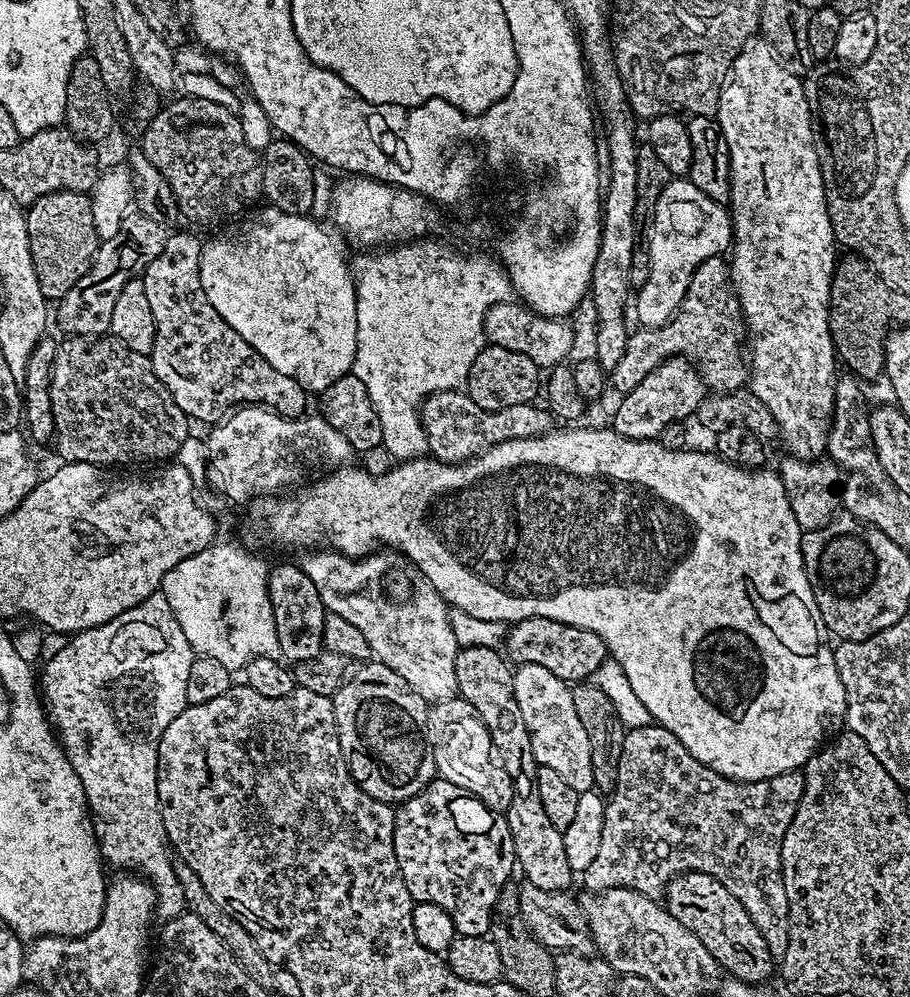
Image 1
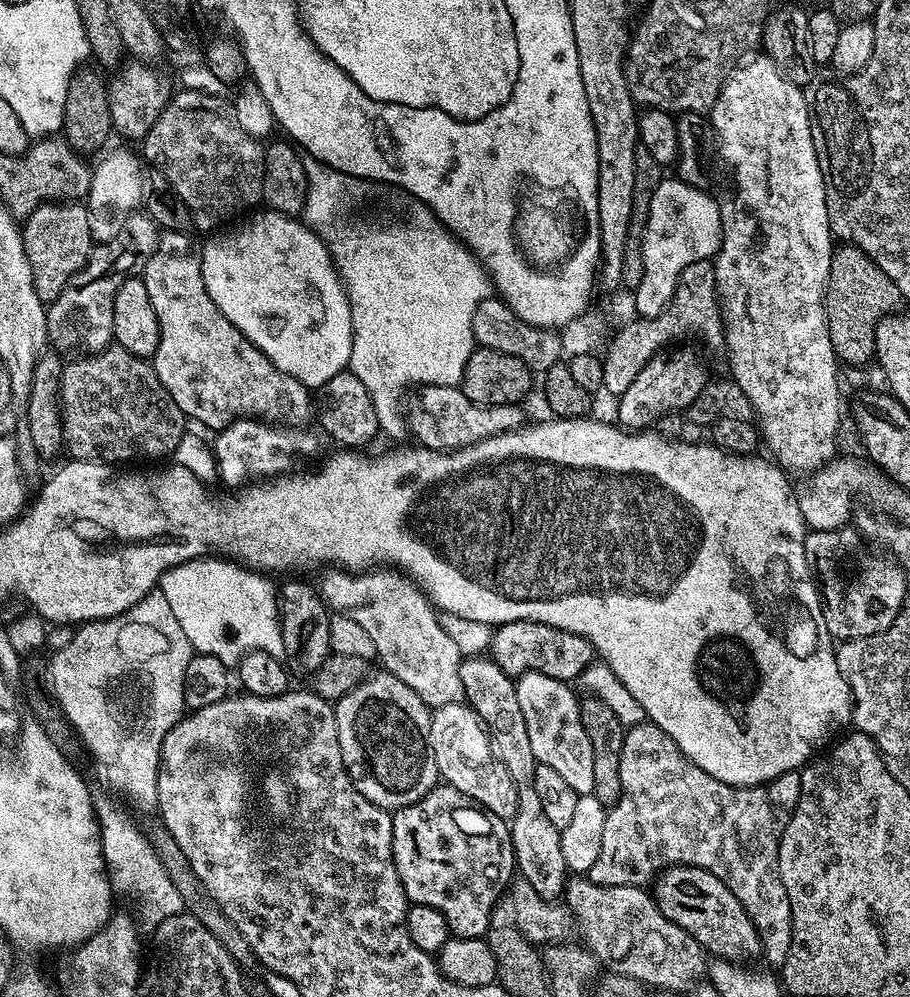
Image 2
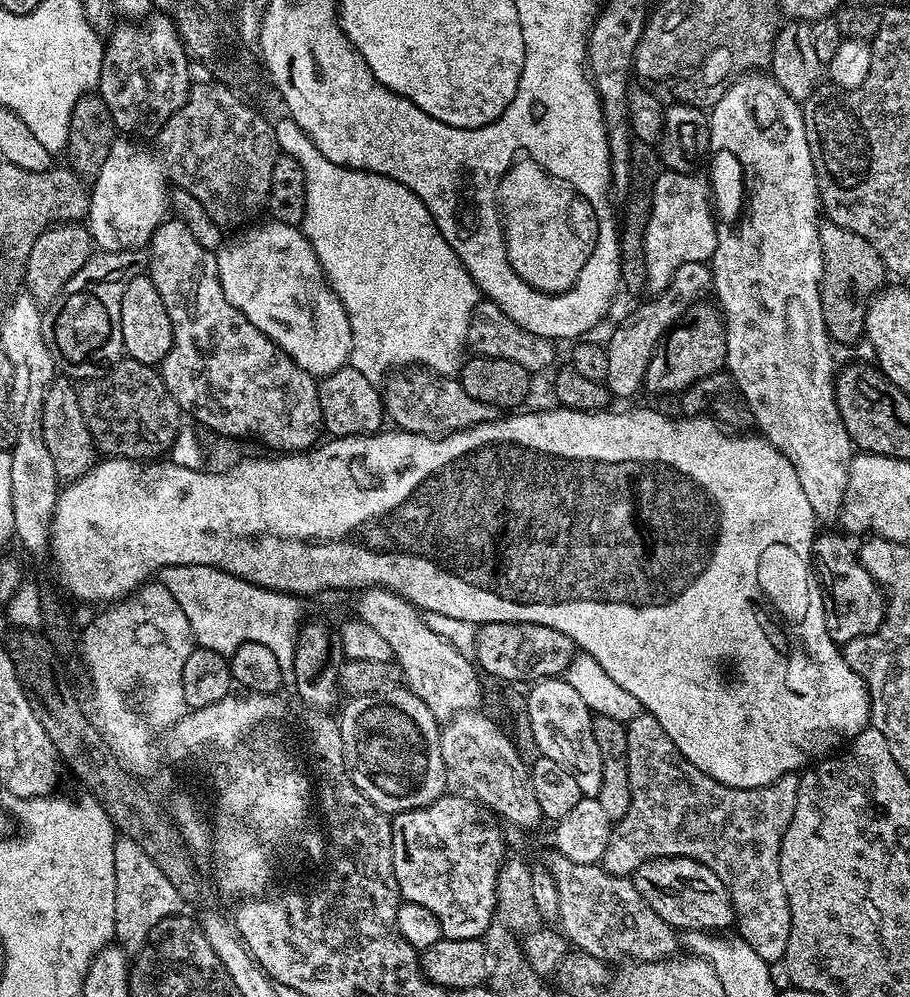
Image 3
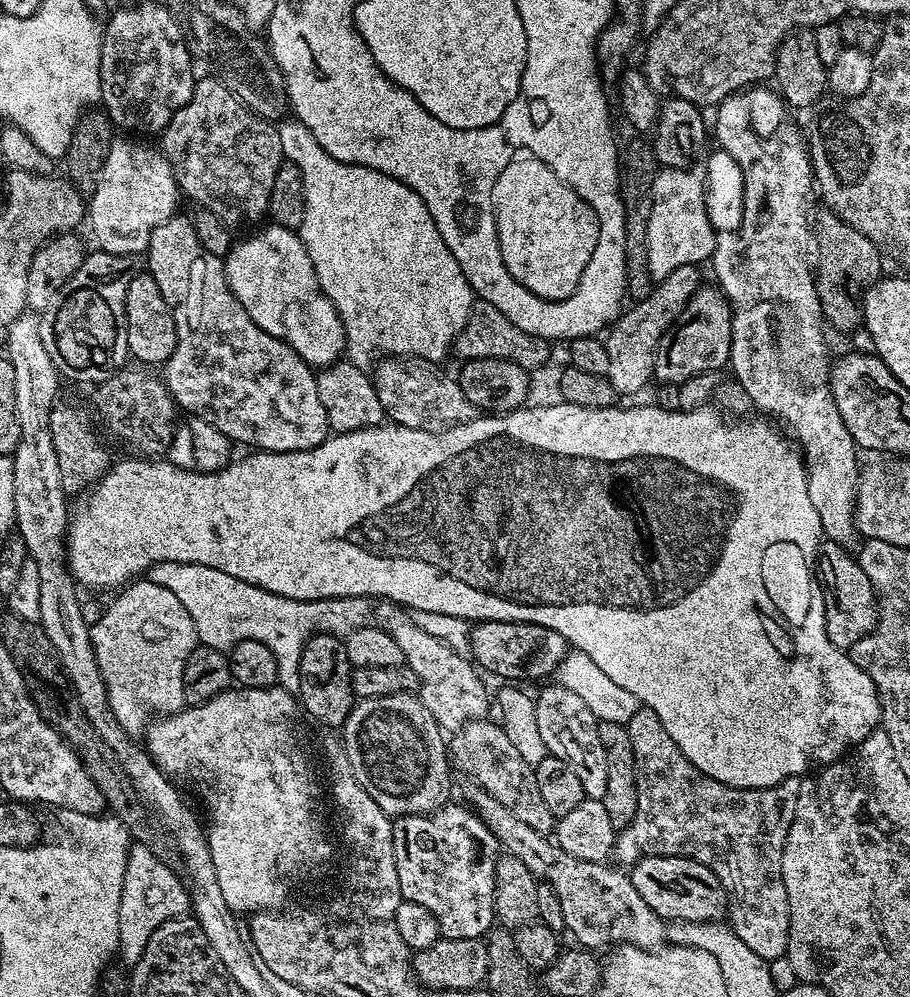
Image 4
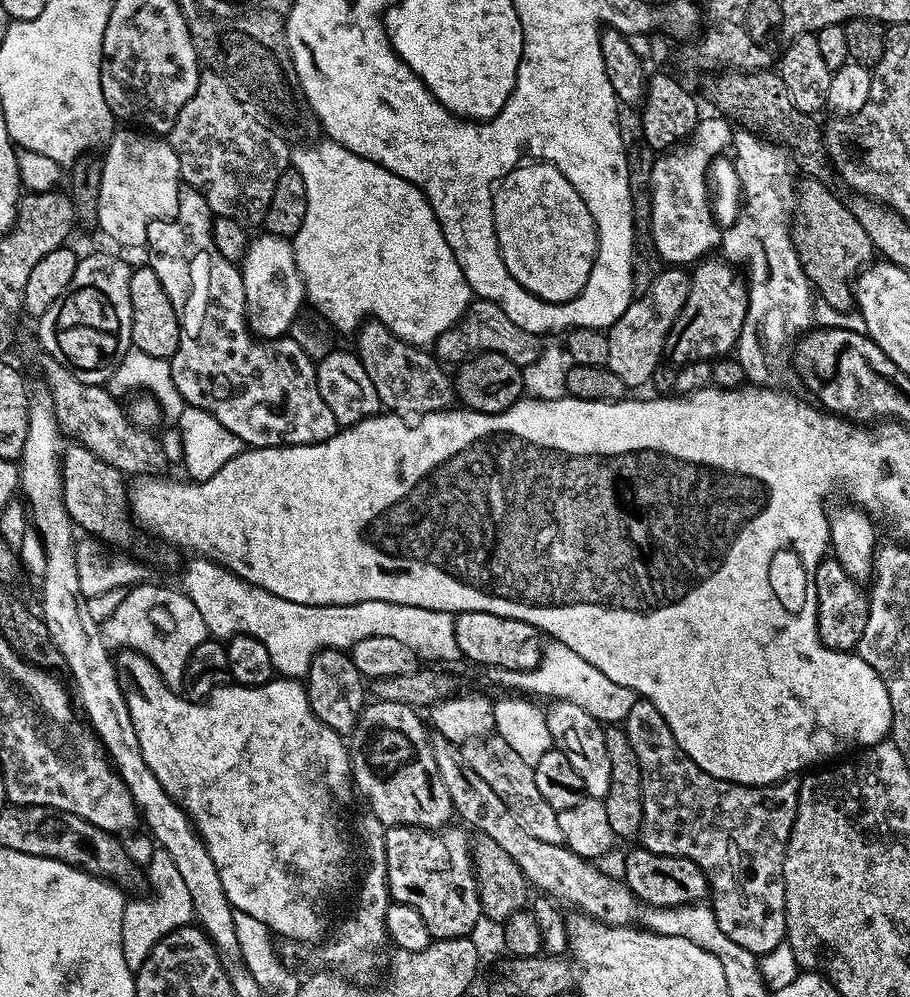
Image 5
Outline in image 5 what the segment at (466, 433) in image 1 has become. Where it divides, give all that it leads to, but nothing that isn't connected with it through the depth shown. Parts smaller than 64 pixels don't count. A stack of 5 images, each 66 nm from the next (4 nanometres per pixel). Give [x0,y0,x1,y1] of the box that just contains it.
[354,319,454,418]

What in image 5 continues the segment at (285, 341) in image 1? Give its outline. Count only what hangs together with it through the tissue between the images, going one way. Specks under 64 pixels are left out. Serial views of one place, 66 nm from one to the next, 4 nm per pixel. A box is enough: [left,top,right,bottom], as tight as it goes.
[239,234,306,338]

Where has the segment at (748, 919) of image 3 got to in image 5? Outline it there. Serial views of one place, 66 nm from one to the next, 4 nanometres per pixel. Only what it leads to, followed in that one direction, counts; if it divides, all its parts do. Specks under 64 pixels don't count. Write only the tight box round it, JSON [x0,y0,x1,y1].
[623,698,800,958]

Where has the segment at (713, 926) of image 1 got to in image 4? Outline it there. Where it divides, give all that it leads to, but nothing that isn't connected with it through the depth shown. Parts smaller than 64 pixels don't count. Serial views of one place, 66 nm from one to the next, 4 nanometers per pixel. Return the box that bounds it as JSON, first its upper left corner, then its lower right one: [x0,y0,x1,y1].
[630,856,728,923]

